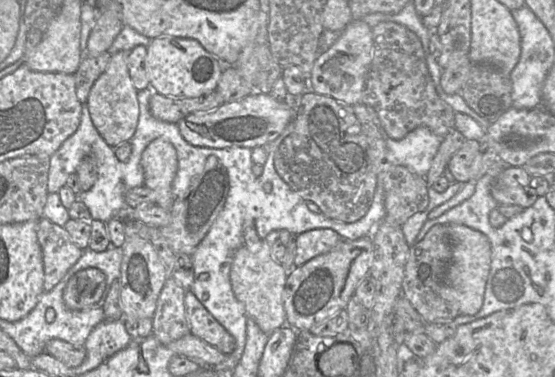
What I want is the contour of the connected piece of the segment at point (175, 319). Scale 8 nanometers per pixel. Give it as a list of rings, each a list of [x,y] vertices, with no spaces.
[[[168,277],[162,288],[153,319],[152,334],[162,343],[169,344],[185,335],[189,334],[190,326],[186,315],[185,295],[189,290],[185,290],[172,277]]]

